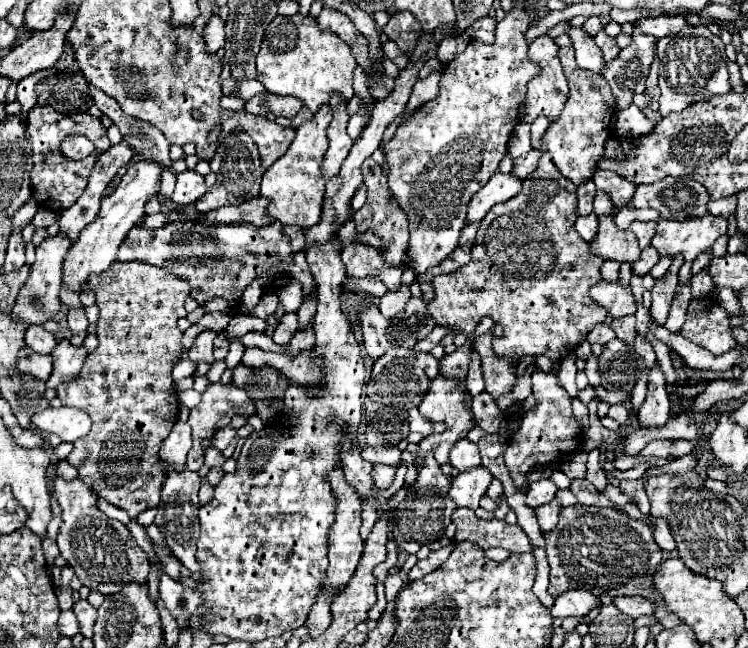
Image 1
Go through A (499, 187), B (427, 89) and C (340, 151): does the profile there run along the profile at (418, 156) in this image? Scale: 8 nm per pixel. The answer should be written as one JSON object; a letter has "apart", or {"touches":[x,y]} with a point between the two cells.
{"A":{"touches":[475,193]},"B":{"touches":[432,97]},"C":"apart"}

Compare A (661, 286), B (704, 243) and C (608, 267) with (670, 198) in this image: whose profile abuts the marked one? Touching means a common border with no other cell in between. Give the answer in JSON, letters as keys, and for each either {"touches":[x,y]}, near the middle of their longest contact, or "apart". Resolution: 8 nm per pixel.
{"A":"apart","B":{"touches":[686,219]},"C":"apart"}

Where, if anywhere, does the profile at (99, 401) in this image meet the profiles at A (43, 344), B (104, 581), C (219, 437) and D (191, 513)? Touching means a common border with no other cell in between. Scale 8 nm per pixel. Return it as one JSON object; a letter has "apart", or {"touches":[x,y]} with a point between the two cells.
{"A":"apart","B":{"touches":[87,486]},"C":"apart","D":{"touches":[161,488]}}

